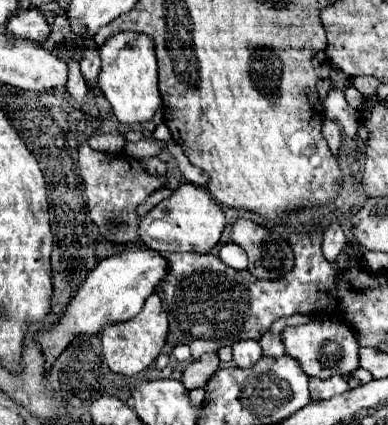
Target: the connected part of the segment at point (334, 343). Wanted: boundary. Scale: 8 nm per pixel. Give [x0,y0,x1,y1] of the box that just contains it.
[282,316,358,378]

